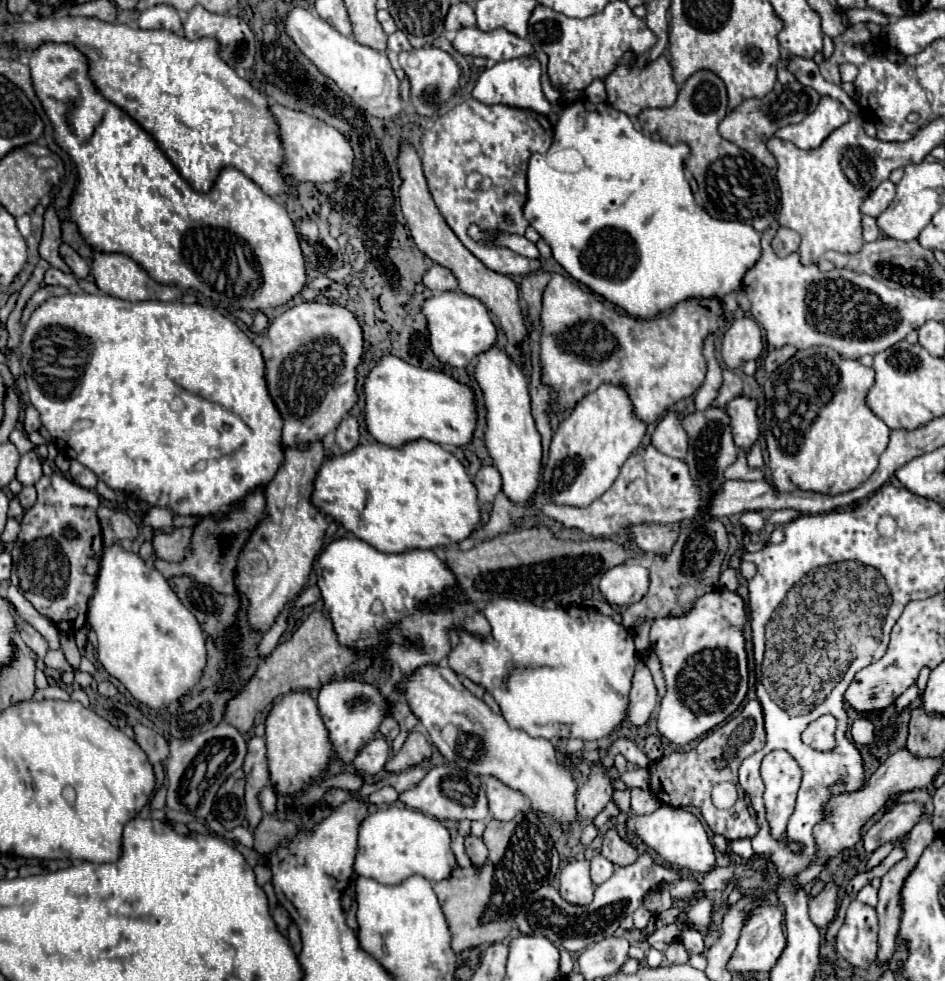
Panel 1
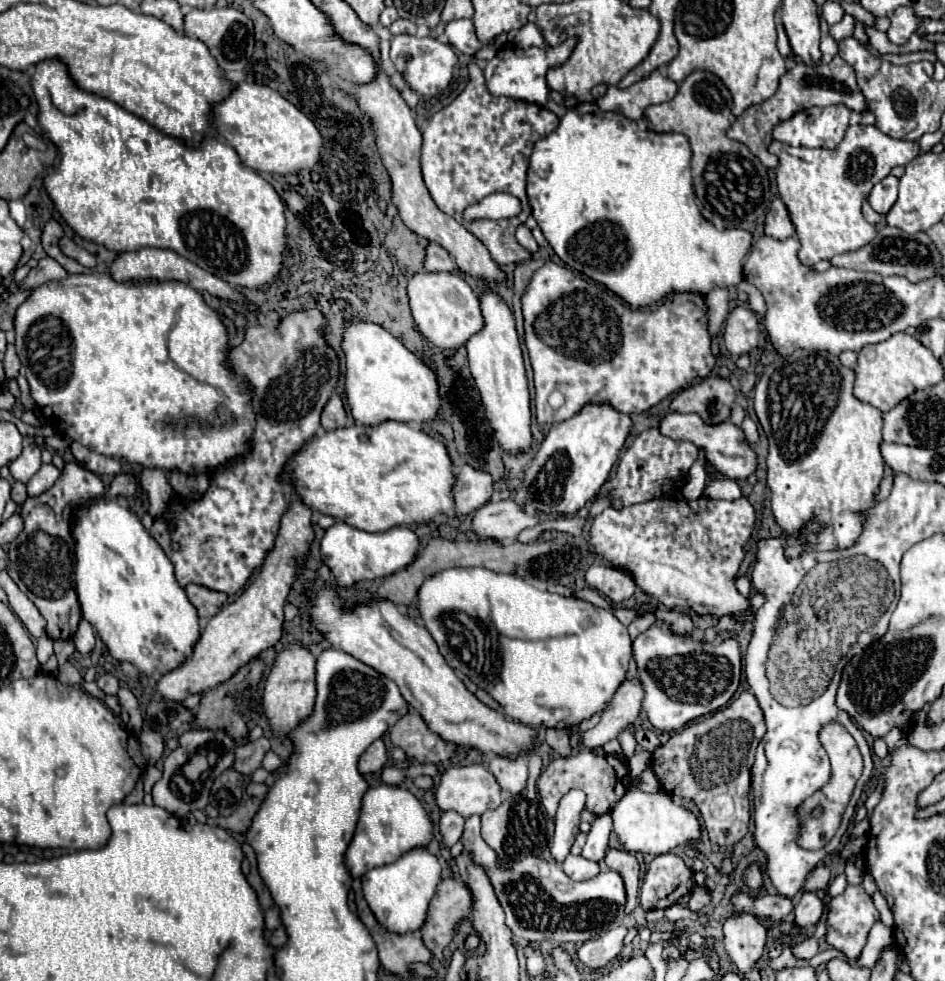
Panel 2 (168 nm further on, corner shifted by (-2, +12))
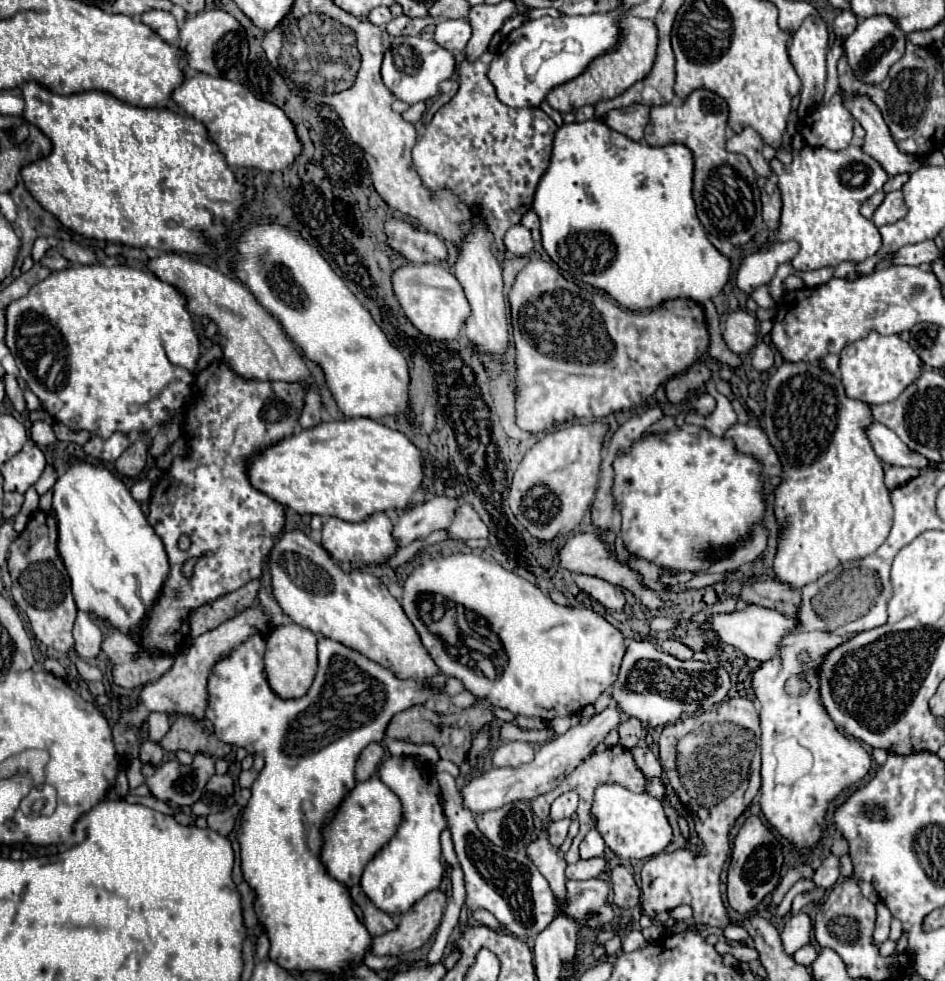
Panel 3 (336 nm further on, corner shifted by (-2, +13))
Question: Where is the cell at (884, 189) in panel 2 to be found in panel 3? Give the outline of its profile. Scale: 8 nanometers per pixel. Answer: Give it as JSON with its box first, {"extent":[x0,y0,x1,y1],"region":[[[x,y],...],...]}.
{"extent":[872,191,906,227],"region":[[[900,191],[896,193],[888,193],[884,203],[876,209],[874,217],[872,217],[872,223],[876,227],[882,227],[882,225],[890,225],[890,223],[896,223],[900,221],[904,215],[906,215],[906,203],[904,203],[904,197]]]}

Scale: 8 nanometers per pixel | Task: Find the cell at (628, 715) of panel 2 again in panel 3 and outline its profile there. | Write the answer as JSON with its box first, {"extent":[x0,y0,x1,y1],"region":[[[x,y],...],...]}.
{"extent":[462,707,620,813],"region":[[[608,707],[600,715],[592,717],[588,723],[570,727],[564,735],[558,735],[552,741],[544,743],[536,751],[534,761],[518,765],[518,767],[506,767],[506,769],[494,767],[488,773],[472,777],[472,781],[462,789],[464,807],[468,807],[472,813],[484,813],[484,811],[504,807],[506,803],[512,803],[512,801],[536,799],[540,795],[554,791],[596,749],[596,745],[604,741],[608,731],[618,727],[618,723],[620,723],[620,711],[616,707]]]}

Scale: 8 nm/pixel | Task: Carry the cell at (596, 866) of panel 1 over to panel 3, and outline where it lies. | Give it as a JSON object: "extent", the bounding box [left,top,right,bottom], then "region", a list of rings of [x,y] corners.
{"extent":[580,829,606,859],"region":[[[590,829],[586,837],[580,843],[580,857],[582,859],[592,859],[592,857],[602,857],[606,845],[602,843],[602,837],[598,835],[596,829]]]}

